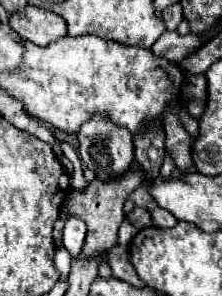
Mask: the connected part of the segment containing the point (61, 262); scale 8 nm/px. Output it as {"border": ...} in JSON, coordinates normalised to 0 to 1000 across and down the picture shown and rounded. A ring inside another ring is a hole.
{"border":[[[266,834],[257,855],[248,855],[248,902],[266,909],[275,943],[293,943],[311,929],[311,882],[320,882],[320,861],[302,855],[302,841]]]}

